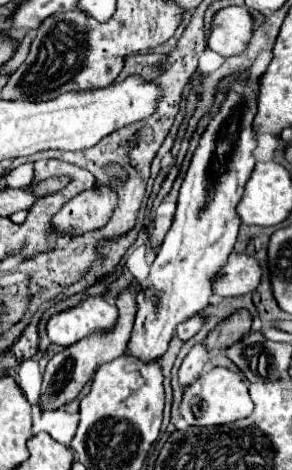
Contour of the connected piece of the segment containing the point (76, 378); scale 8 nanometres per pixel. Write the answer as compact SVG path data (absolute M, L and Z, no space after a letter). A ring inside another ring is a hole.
M127 289L125 293L121 293L117 297L117 309L119 309L119 321L117 321L117 327L109 333L95 333L67 349L63 349L61 353L57 353L47 369L45 369L45 375L43 375L43 387L41 387L41 399L39 399L39 407L41 411L55 411L55 409L61 409L65 407L67 403L71 403L81 391L83 387L87 385L87 381L93 379L95 371L107 363L107 361L113 361L117 357L121 357L125 353L125 347L127 347L127 341L131 337L131 327L133 327L133 319L135 319L135 297L137 297L139 291L135 289Z

